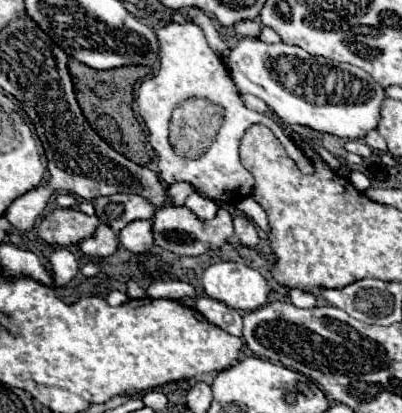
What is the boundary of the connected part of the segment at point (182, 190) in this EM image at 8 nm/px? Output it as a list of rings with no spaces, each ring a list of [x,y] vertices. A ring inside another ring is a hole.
[[[177,181],[169,187],[169,199],[175,203],[175,205],[183,205],[183,201],[195,193],[195,187],[191,187],[189,183],[183,183],[183,181]]]

